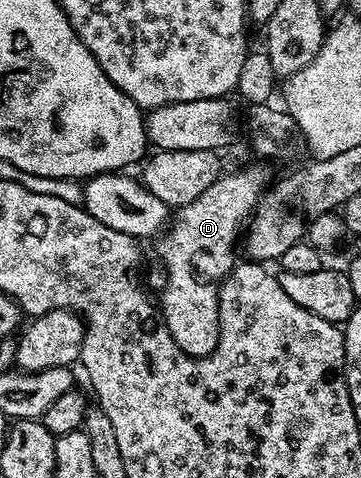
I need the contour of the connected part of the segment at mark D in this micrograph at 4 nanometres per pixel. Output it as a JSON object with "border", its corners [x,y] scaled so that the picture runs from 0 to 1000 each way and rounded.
{"border":[[[723,347],[662,354],[654,362],[620,360],[596,377],[590,391],[557,400],[535,425],[488,435],[468,462],[468,477],[438,498],[440,546],[463,569],[463,598],[452,605],[435,638],[452,644],[446,669],[463,678],[474,705],[501,726],[510,743],[535,749],[576,747],[607,715],[607,600],[618,582],[651,561],[651,510],[665,510],[679,473],[698,460],[717,431],[717,416],[742,393],[740,362]]]}

